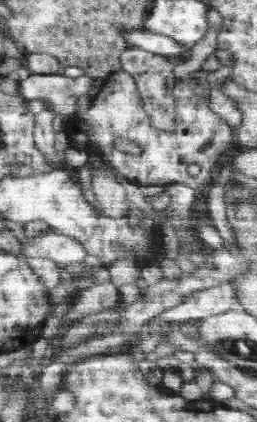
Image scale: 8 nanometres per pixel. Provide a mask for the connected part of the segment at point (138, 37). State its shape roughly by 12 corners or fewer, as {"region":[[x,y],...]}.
{"region":[[130,31],[124,40],[156,55],[182,57],[188,49],[170,37]]}

